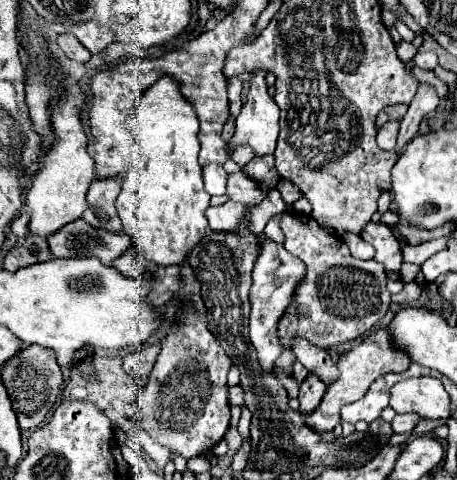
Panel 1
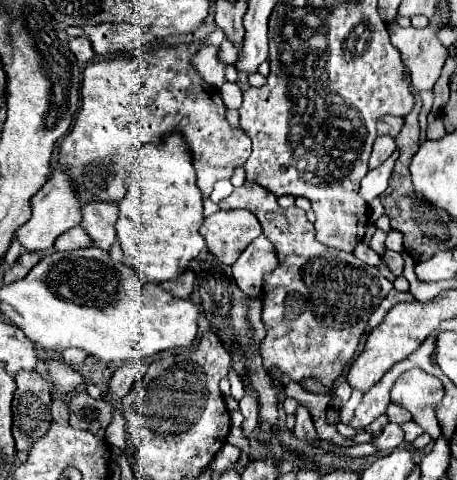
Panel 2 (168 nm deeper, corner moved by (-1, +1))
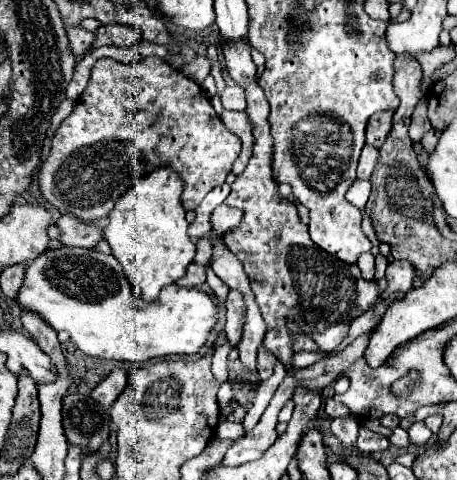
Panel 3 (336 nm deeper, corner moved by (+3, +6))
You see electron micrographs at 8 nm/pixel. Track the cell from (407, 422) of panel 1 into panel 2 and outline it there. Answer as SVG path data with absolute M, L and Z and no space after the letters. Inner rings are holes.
M387 423L381 431L381 435L369 435L367 431L361 431L355 435L357 443L373 443L377 447L377 451L389 451L389 449L397 449L403 443L403 431L401 425L397 423Z

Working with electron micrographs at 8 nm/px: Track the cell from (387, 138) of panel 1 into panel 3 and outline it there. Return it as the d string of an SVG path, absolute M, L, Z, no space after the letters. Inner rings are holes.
M365 146L363 152L361 152L361 158L359 158L357 178L359 178L359 180L371 178L371 172L373 172L377 160L379 160L379 148L375 148L375 146Z

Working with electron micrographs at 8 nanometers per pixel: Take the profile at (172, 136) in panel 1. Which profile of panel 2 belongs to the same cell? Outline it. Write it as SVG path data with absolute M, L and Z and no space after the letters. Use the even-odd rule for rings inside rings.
M169 135L159 147L143 145L137 151L137 161L139 163L135 163L129 175L127 193L119 201L119 219L115 223L117 241L121 243L127 265L131 265L147 283L163 283L179 277L205 247L205 239L199 233L199 227L203 225L203 199L195 185L191 155L187 155L187 147L183 147L179 135Z

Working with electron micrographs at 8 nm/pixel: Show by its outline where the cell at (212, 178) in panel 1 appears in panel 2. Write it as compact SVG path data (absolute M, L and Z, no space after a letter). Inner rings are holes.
M223 179L223 181L215 183L215 187L213 187L209 199L211 199L213 203L219 203L219 201L223 201L225 197L229 197L231 193L233 193L233 185L231 185L231 181L229 181L229 179Z

